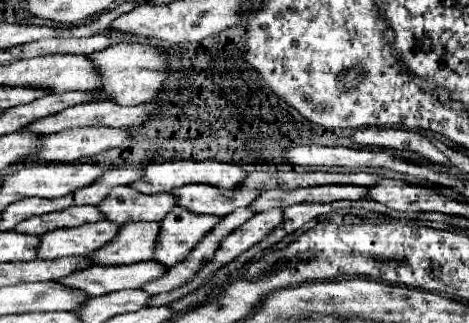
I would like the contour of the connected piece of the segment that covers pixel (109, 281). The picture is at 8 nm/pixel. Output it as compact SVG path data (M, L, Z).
M153 261L131 263L129 267L87 267L73 271L73 275L67 275L57 283L85 291L89 297L99 297L121 289L139 289L147 281L161 277L165 271L163 265Z

